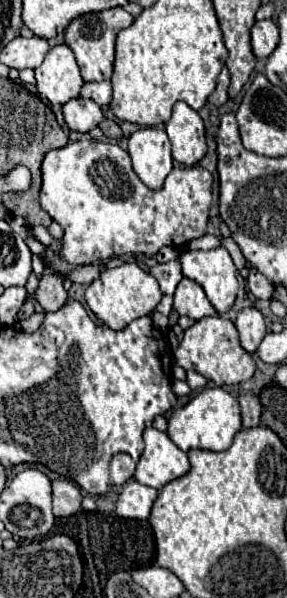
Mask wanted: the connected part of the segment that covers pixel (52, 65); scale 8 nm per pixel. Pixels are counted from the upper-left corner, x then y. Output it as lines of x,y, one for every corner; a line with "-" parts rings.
55,45
47,53
45,61
35,69
35,77
39,95
45,95
53,105
65,105
69,99
79,97
83,87
75,55
65,45

